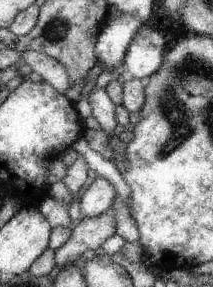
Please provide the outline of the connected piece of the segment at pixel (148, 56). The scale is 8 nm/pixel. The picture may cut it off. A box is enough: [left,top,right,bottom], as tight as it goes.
[123,28,167,80]

